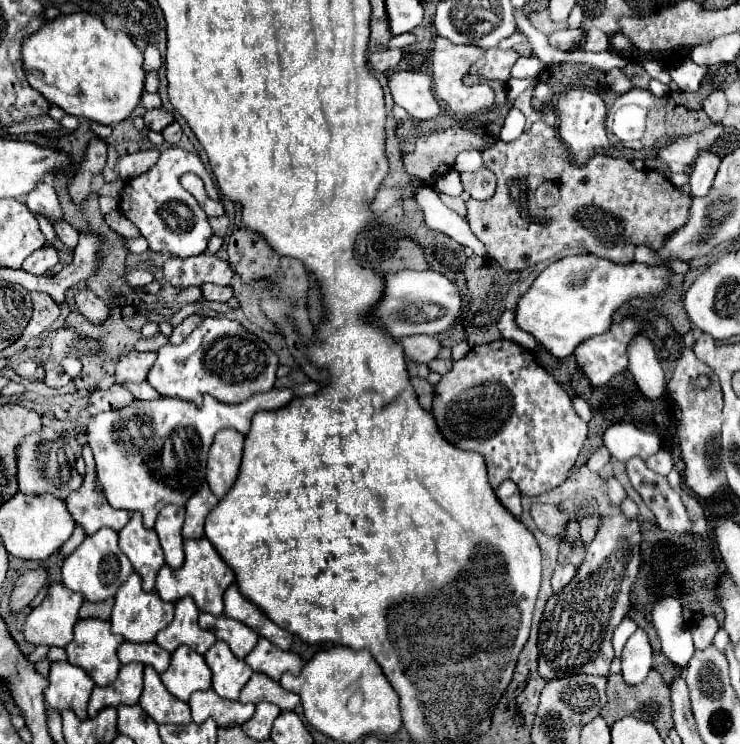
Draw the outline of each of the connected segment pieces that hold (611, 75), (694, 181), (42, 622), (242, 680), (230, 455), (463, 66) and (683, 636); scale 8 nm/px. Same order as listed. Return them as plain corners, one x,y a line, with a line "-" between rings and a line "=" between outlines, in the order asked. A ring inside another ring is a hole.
611,69
607,73
607,83
611,83
611,89
617,91
617,93
625,93
629,89
633,89
633,81
621,71
621,69
=
701,151
699,153
699,157
693,165
693,171
691,171
691,179
689,179
691,193
695,197
703,197
703,195
709,193
719,163
721,163
721,159
717,155
713,155
711,151
=
53,583
49,587
49,595
43,599
43,603
27,615
27,621
23,625
25,639
29,643
35,643
35,645
65,647
73,639
73,627
79,621
79,607
81,607
83,599
85,597
81,593
67,589
63,583
=
217,641
205,653
205,661
213,673
213,691
223,699
235,701
251,679
253,669
243,659
237,659
225,641
=
223,429
215,435
207,461
207,483
217,499
221,499
235,483
241,467
245,437
235,429
=
443,37
435,39
431,63
433,73
443,79
461,79
485,51
475,45
455,45
=
659,597
659,601
655,601
653,605
651,615
653,615
653,625
661,639
661,649
665,657
685,667
695,648
691,629
685,625
685,619
683,619
683,609
679,599

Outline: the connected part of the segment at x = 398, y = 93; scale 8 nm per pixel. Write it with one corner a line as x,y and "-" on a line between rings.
399,71
389,79
389,91
395,105
403,107
415,119
435,119
441,113
431,87
431,77
425,73

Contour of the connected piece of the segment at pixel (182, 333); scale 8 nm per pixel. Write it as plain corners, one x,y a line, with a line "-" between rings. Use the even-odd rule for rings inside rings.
193,313
193,315
189,315
181,325
177,325
175,329
173,329
173,335
169,337
169,343
173,343
173,345
179,345
197,325
199,325
199,321
203,319
203,315
197,315
197,313

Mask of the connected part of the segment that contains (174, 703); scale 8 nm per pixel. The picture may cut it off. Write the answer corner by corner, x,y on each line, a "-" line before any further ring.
145,667
145,687
139,705
159,725
187,725
193,721
189,705
173,697
151,667

